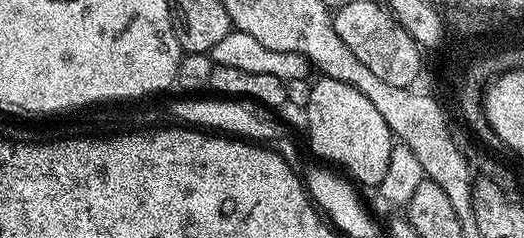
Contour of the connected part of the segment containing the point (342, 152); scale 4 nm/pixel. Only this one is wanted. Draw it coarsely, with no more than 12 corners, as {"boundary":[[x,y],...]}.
{"boundary":[[312,82],[315,156],[371,187],[395,138],[363,91]]}

